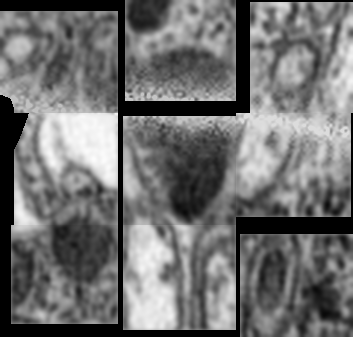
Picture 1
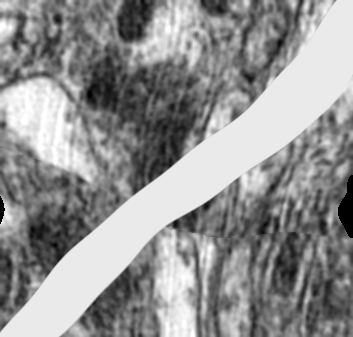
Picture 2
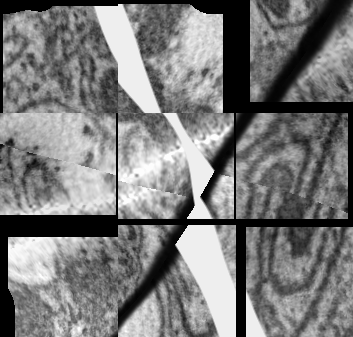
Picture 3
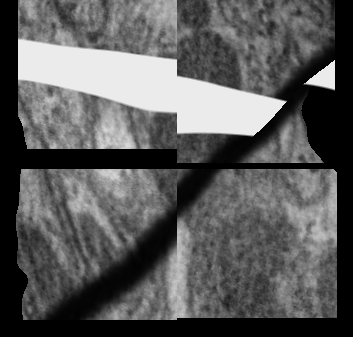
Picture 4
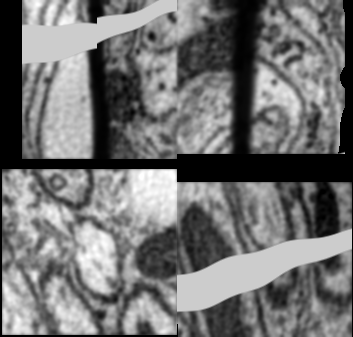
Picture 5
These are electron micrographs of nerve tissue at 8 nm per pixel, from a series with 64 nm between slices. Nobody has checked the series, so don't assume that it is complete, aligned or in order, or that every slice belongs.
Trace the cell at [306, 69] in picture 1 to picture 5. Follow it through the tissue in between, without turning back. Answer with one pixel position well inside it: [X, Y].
[61, 173]

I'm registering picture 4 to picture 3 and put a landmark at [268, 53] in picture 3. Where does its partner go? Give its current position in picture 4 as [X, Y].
[142, 25]

